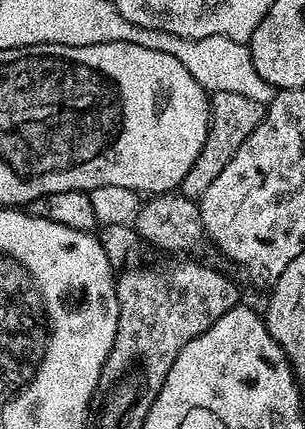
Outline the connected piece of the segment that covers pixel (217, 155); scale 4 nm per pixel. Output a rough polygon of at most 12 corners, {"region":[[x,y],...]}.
{"region":[[209,95],[210,127],[180,192],[200,200],[256,132],[266,106]]}

